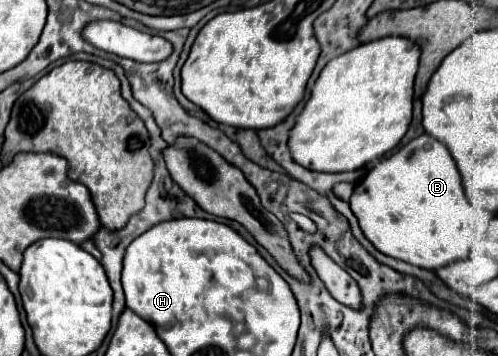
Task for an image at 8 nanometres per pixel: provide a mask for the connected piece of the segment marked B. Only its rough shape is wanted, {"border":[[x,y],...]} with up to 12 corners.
{"border":[[428,133],[382,159],[350,207],[388,257],[470,253],[474,211]]}

